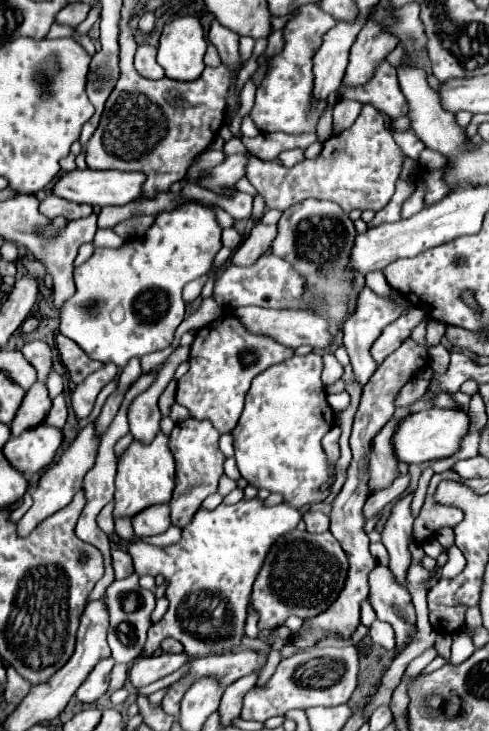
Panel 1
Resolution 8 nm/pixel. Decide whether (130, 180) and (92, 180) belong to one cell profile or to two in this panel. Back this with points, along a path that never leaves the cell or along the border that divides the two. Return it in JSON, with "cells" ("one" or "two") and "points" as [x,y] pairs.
{"cells":"one","points":[[111,177]]}

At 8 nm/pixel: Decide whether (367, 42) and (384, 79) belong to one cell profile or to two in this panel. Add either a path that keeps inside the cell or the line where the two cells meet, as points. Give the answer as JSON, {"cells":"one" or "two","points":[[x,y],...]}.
{"cells":"two","points":[[344,97],[346,91],[369,84],[373,80],[375,72],[377,72],[378,65],[381,65],[386,60]]}

